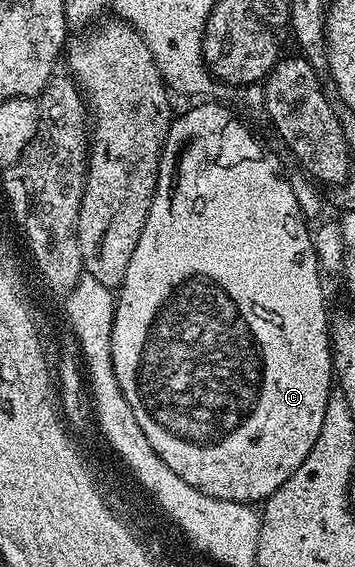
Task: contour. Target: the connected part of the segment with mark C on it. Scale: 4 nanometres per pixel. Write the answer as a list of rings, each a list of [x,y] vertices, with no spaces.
[[[205,103],[194,104],[197,106],[194,109],[187,110],[182,117],[181,114],[174,116],[173,126],[169,128],[169,134],[161,152],[161,162],[157,172],[157,186],[147,215],[147,223],[139,235],[139,243],[135,243],[131,263],[127,263],[127,275],[123,279],[123,283],[115,297],[117,310],[111,327],[111,361],[115,367],[115,379],[119,379],[119,387],[123,387],[123,395],[127,399],[127,403],[131,403],[131,411],[135,415],[143,435],[147,435],[147,443],[151,443],[151,447],[155,447],[159,459],[163,459],[163,463],[167,463],[167,467],[171,467],[171,471],[175,471],[175,475],[179,475],[179,479],[183,479],[183,483],[187,483],[191,487],[195,487],[195,491],[203,491],[203,495],[211,495],[215,499],[263,503],[271,494],[279,491],[279,487],[283,487],[283,483],[287,483],[287,479],[291,479],[291,475],[295,475],[299,463],[303,463],[303,459],[307,459],[311,447],[315,447],[315,439],[319,439],[319,431],[323,428],[323,415],[327,411],[327,399],[335,389],[333,356],[329,350],[329,319],[331,313],[330,310],[325,310],[325,289],[321,286],[323,274],[321,266],[317,264],[317,256],[313,250],[311,229],[304,215],[299,211],[295,191],[291,191],[291,183],[286,170],[284,168],[281,170],[280,159],[271,150],[264,149],[257,142],[255,134],[245,133],[244,123],[227,106],[201,104]]]

